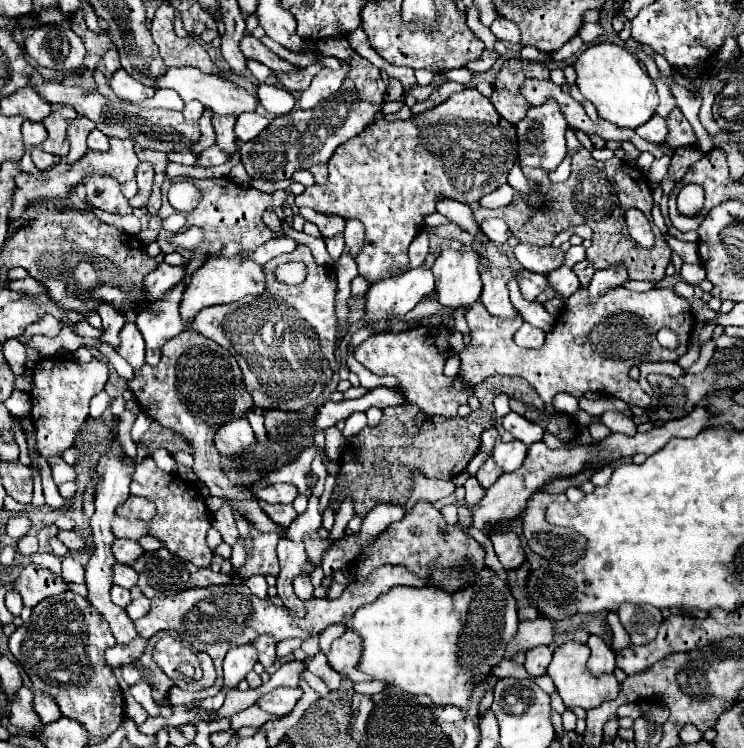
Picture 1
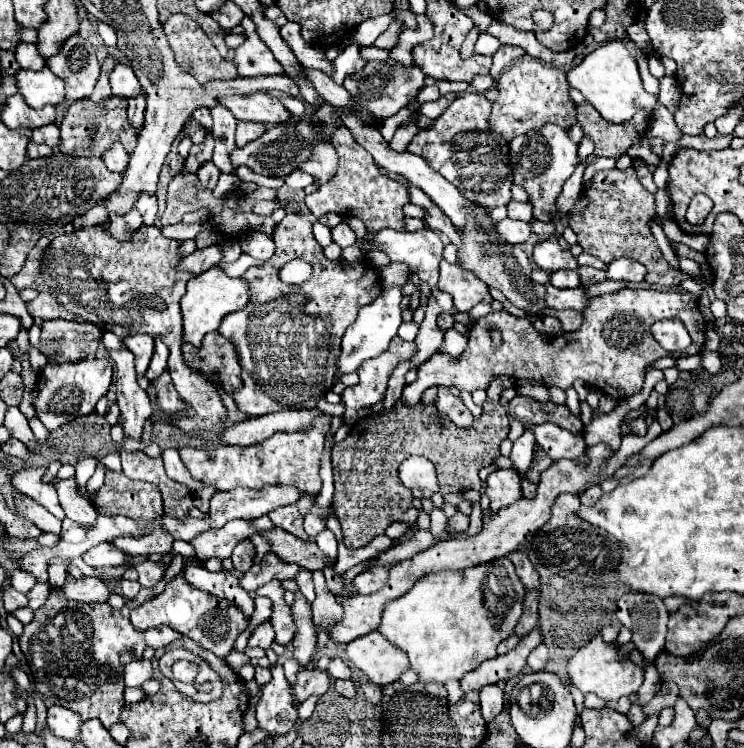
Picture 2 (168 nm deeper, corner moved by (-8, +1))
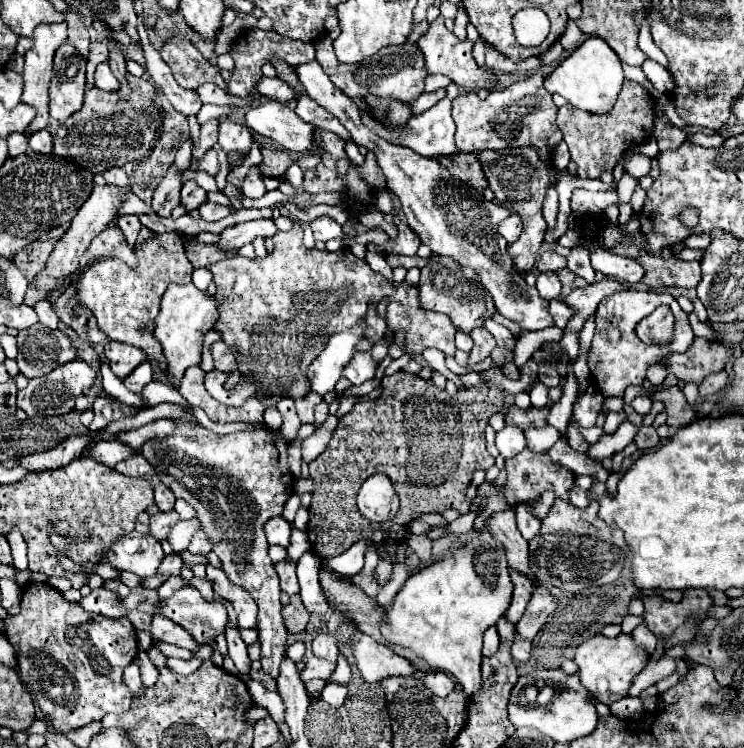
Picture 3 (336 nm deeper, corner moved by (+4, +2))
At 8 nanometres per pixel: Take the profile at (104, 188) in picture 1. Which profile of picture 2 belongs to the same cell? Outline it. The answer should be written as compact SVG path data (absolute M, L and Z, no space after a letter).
M130 210L124 216L112 216L110 220L112 222L110 222L108 232L112 234L112 238L116 238L120 242L126 242L128 238L132 238L132 234L142 226L142 218L136 210Z

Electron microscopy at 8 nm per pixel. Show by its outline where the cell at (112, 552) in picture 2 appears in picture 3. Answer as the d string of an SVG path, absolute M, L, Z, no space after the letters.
M132 531L130 537L122 537L100 555L102 563L110 563L118 571L132 571L138 577L150 577L156 573L164 551L152 535Z

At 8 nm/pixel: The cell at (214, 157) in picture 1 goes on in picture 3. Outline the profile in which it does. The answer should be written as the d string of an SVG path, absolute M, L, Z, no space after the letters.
M186 181L184 185L182 185L182 205L188 209L188 211L192 211L192 209L196 209L196 207L200 207L202 203L206 203L207 201L207 192L196 183L196 181Z

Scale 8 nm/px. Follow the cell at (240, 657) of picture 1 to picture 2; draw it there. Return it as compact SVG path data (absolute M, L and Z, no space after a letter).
M266 620L262 624L258 624L248 640L248 646L254 648L254 646L260 646L260 648L270 648L270 644L274 642L274 630L272 630L272 622Z

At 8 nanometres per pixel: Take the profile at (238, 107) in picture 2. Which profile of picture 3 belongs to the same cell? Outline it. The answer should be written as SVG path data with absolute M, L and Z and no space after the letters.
M268 99L250 107L244 121L252 131L278 141L288 151L304 153L312 149L314 125L296 117L296 111L288 103Z

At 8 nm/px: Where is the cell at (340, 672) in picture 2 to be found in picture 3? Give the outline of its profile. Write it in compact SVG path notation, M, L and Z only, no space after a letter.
M322 633L312 641L312 651L316 657L326 659L330 663L336 663L336 659L338 659L336 639L334 639L334 635L328 635L328 633Z

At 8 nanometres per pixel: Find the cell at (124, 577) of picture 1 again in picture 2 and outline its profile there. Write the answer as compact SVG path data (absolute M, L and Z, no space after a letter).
M142 560L134 568L138 570L138 574L140 574L138 582L144 588L154 588L164 578L164 572L166 572L164 564L158 564L158 562L152 562L152 560Z

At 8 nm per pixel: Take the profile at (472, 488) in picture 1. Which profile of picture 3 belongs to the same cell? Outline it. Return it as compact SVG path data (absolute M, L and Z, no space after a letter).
M426 533L424 535L410 535L408 547L418 553L420 561L426 561L432 555L432 539Z

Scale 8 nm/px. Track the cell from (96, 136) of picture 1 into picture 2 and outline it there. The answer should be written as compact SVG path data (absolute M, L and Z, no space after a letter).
M116 142L106 154L104 154L104 164L112 172L124 172L128 168L128 154L120 142Z

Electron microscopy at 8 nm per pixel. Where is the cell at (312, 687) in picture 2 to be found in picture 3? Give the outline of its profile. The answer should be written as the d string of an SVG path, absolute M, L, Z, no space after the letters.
M312 657L312 659L306 663L304 671L300 673L300 679L302 679L304 683L310 681L310 679L324 679L324 681L328 681L330 675L334 673L334 667L336 667L336 665L328 665L326 661L320 661L318 657Z

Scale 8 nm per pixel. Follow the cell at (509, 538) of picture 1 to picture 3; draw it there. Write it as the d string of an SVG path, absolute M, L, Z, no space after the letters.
M510 571L512 575L512 583L514 583L514 595L512 595L512 603L506 611L506 619L508 621L520 621L520 617L524 615L526 611L526 605L530 603L530 597L532 597L532 591L534 591L534 585L528 577L524 577L522 573L518 571Z

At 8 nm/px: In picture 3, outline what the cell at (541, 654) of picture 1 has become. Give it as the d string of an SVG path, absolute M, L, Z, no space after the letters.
M516 639L512 645L512 657L516 661L528 661L530 659L530 641Z

